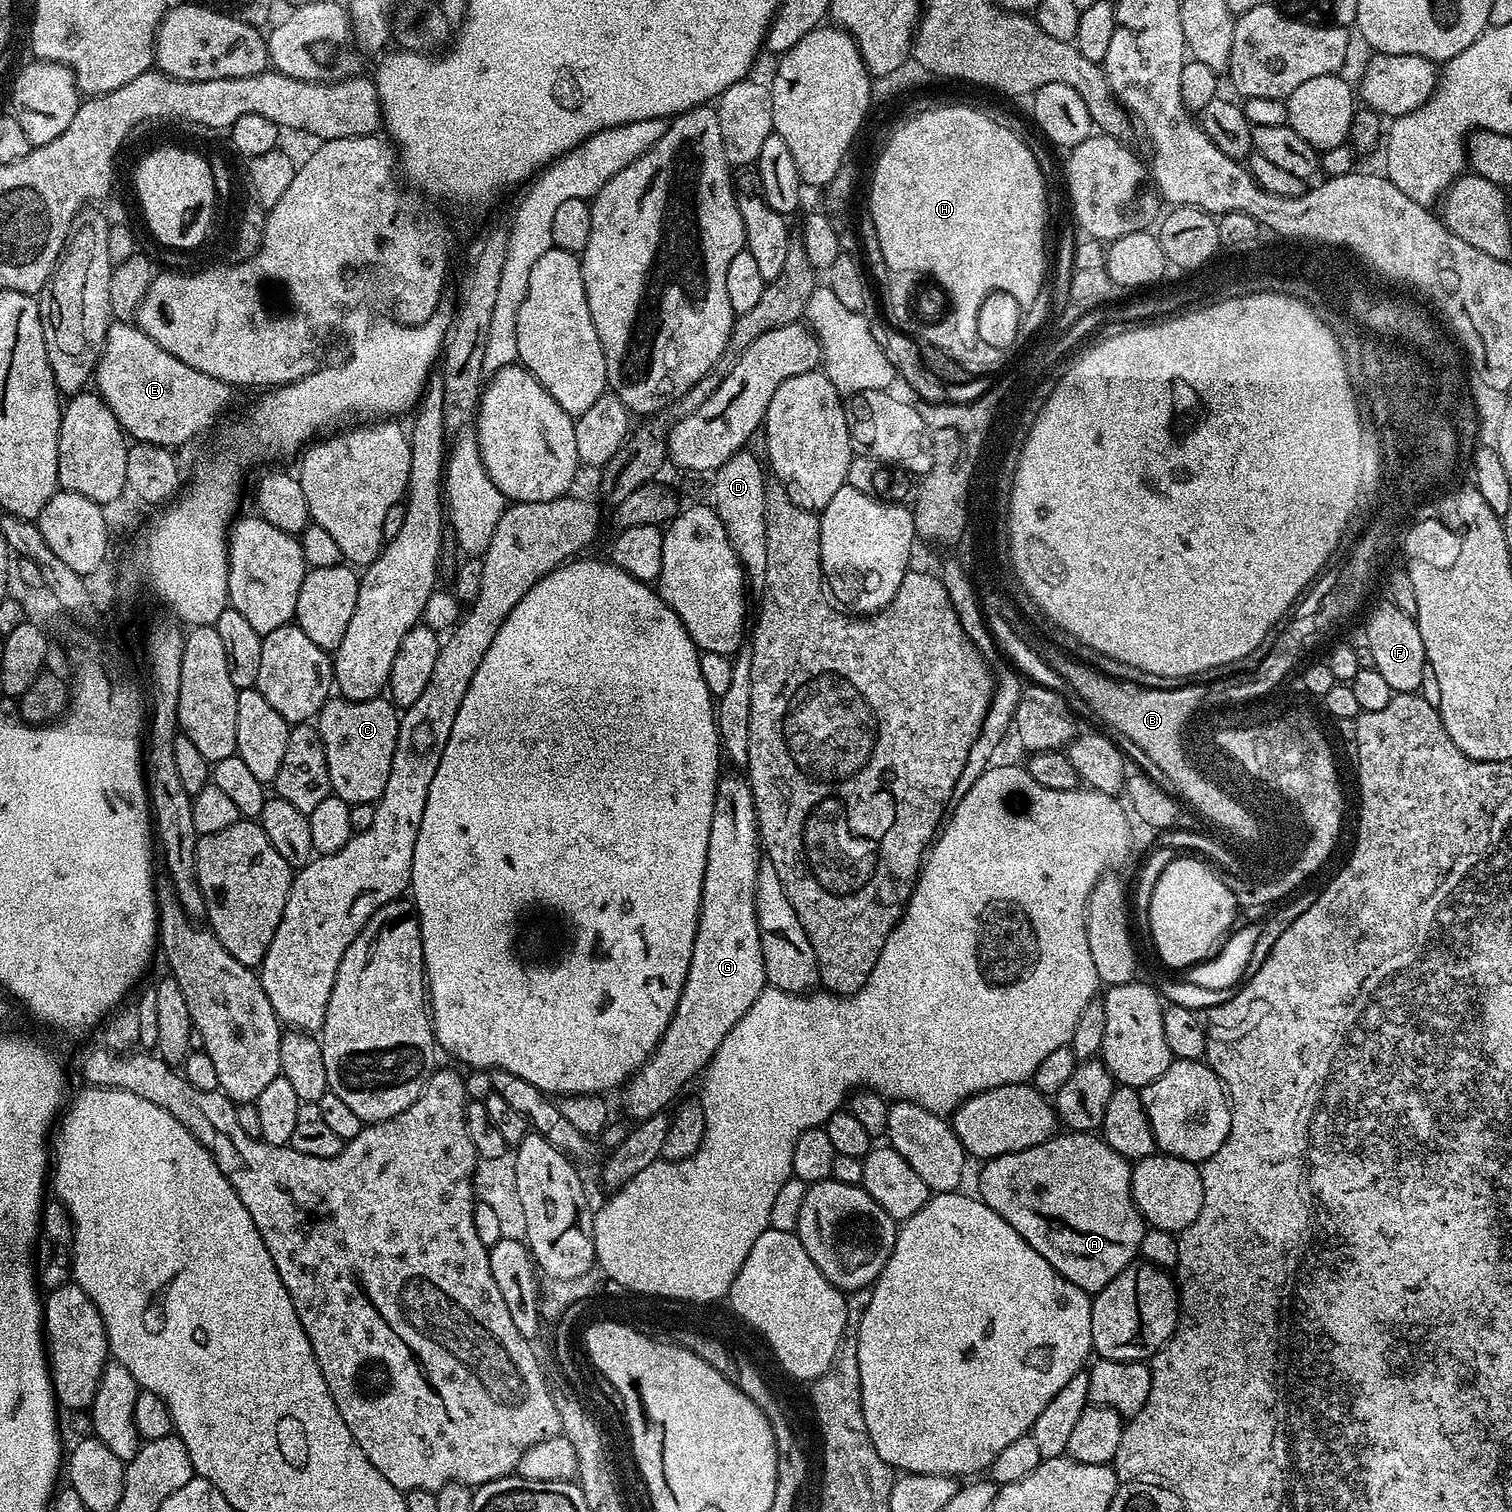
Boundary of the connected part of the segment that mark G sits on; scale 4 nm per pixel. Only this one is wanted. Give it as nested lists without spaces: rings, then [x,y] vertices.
[[[721,775],[716,789],[714,814],[712,815],[712,821],[710,822],[710,842],[708,843],[708,853],[706,854],[706,874],[702,878],[700,917],[698,918],[698,926],[696,927],[696,937],[694,938],[694,950],[692,951],[690,970],[686,974],[686,982],[682,986],[682,994],[678,998],[678,1006],[670,1018],[670,1026],[666,1026],[666,1030],[662,1034],[658,1046],[652,1051],[651,1056],[648,1057],[648,1061],[641,1066],[638,1072],[635,1072],[633,1076],[628,1077],[622,1088],[622,1093],[624,1092],[624,1108],[629,1112],[627,1115],[631,1117],[633,1121],[639,1122],[646,1118],[650,1118],[654,1114],[664,1112],[665,1109],[667,1109],[667,1104],[670,1103],[669,1105],[671,1105],[673,1101],[677,1099],[675,1096],[678,1095],[679,1092],[695,1078],[695,1076],[697,1079],[697,1077],[703,1073],[704,1069],[707,1068],[710,1061],[712,1061],[712,1055],[716,1053],[718,1046],[722,1046],[722,1038],[726,1038],[726,1034],[730,1034],[734,1022],[738,1022],[738,1018],[742,1018],[742,1014],[746,1014],[746,1010],[750,1010],[750,1006],[754,1006],[754,998],[758,998],[758,994],[764,992],[766,987],[766,981],[764,979],[764,959],[762,958],[762,946],[760,945],[758,918],[756,917],[756,875],[758,874],[758,866],[760,865],[761,859],[762,845],[760,843],[760,830],[756,827],[756,807],[754,806],[752,787],[750,787],[747,779],[745,779],[743,775]]]

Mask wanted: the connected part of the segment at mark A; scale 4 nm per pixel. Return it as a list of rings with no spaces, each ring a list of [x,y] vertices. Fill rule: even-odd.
[[[1071,1130],[1063,1134],[1054,1135],[1038,1146],[1030,1146],[1030,1150],[1002,1154],[987,1161],[981,1167],[984,1169],[980,1172],[978,1196],[990,1210],[1010,1222],[1010,1226],[1014,1226],[1014,1230],[1018,1230],[1062,1278],[1074,1282],[1083,1292],[1095,1294],[1137,1259],[1146,1221],[1132,1197],[1133,1165],[1099,1135]]]

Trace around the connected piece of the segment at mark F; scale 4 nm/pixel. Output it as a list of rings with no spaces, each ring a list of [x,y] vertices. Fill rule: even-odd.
[[[1391,602],[1380,604],[1368,616],[1368,625],[1364,628],[1363,643],[1372,655],[1372,667],[1386,678],[1393,693],[1419,693],[1422,686],[1422,670],[1428,667],[1426,646],[1422,646],[1422,634],[1418,634],[1418,626],[1410,614],[1404,614],[1398,606]]]

